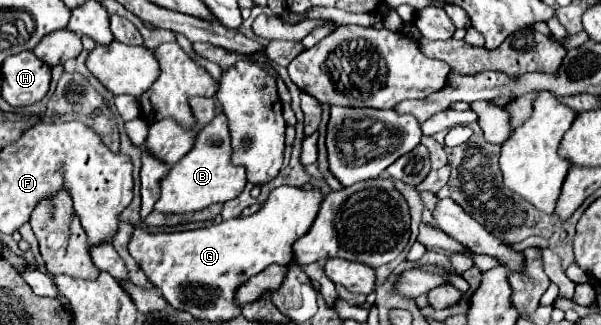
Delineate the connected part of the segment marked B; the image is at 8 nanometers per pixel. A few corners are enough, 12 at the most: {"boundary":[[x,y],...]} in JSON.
{"boundary":[[228,119],[200,129],[154,209],[190,213],[244,191]]}

